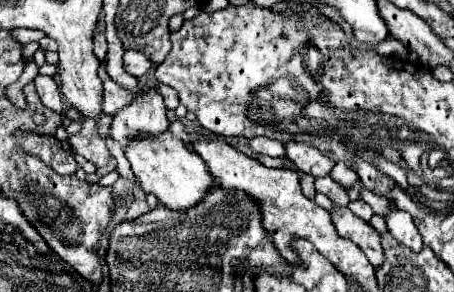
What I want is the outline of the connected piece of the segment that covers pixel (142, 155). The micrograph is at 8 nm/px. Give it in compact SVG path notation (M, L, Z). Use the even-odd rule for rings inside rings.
M164 130L158 136L134 136L128 148L124 150L130 160L132 172L138 178L140 186L146 194L154 194L160 204L172 210L188 210L196 202L200 202L208 190L214 186L212 174L208 172L202 158L192 152L180 138L176 138L170 130Z

